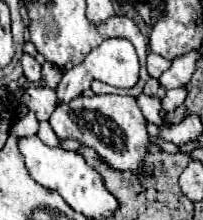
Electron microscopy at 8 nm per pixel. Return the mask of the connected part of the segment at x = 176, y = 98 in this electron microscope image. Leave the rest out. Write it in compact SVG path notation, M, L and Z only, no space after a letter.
M169 89L167 95L163 97L163 111L167 113L175 111L185 101L185 95L187 95L185 89Z

